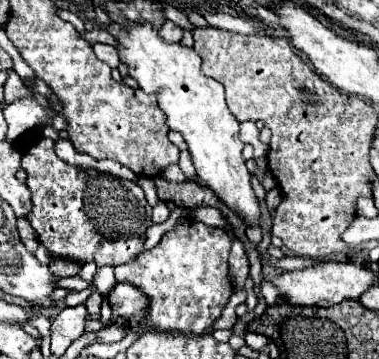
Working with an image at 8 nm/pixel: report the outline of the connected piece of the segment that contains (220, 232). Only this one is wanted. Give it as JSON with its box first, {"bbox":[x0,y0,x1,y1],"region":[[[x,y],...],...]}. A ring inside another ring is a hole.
{"bbox":[116,217,232,335],"region":[[[190,217],[176,229],[162,235],[154,249],[144,251],[138,259],[118,265],[116,281],[130,283],[148,297],[144,321],[140,329],[148,331],[176,331],[186,335],[202,335],[222,313],[232,295],[232,283],[228,275],[228,251],[230,237],[224,229],[208,227]]]}

